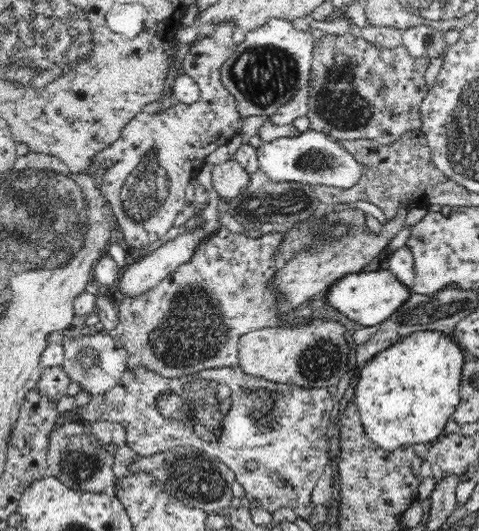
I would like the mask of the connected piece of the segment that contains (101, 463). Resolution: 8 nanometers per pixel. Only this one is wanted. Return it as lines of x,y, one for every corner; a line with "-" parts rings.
67,422
63,426
55,426
49,436
49,452
46,458
49,474
64,485
76,491
105,493
114,486
113,456
101,447
100,442
88,436
87,425

